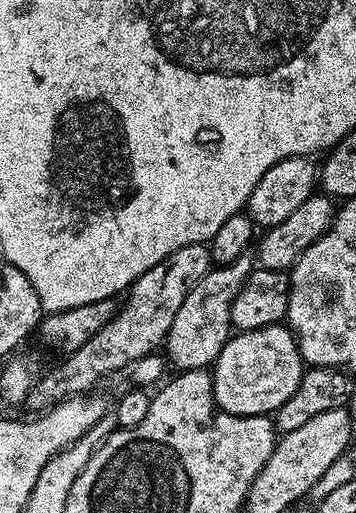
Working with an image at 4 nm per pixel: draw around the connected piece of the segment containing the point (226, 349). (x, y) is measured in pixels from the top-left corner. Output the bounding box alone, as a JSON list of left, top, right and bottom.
[211,323,305,416]

